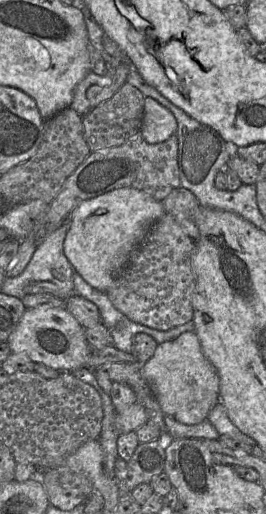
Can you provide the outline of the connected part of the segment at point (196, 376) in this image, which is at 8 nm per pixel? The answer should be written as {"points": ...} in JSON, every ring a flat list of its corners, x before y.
{"points":[[194,331,185,332,172,341,158,344,154,355,142,365,142,376,148,383,163,413,180,423,195,425,207,420,210,411,220,402,217,371,205,355,198,335]]}

